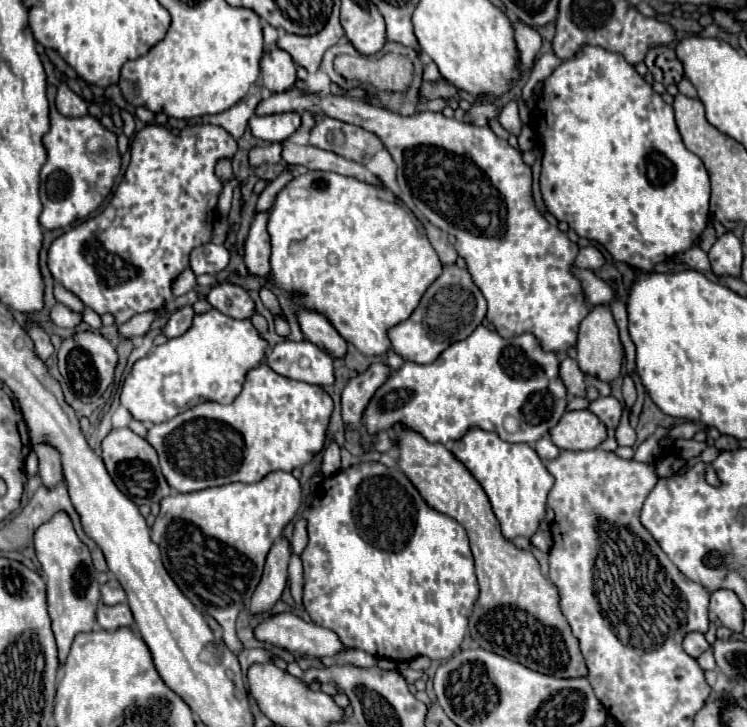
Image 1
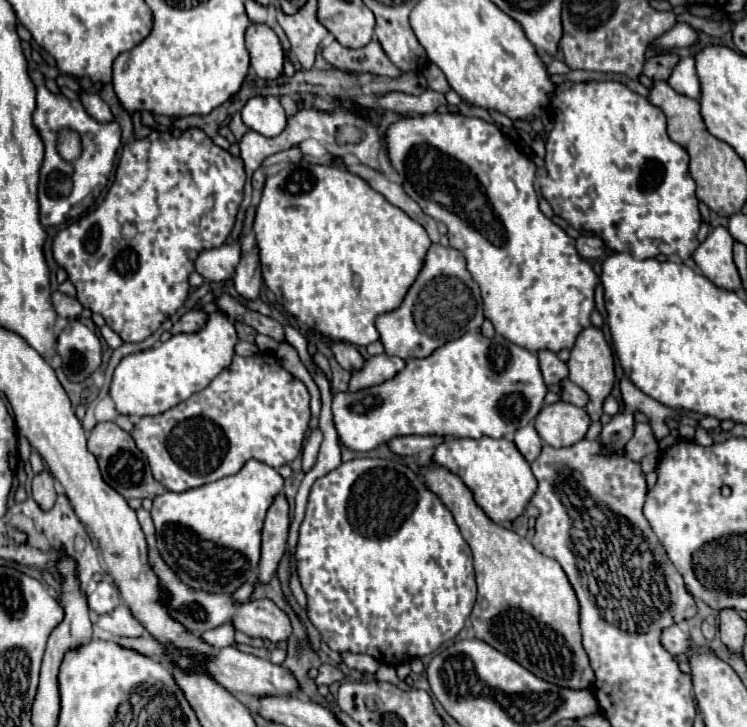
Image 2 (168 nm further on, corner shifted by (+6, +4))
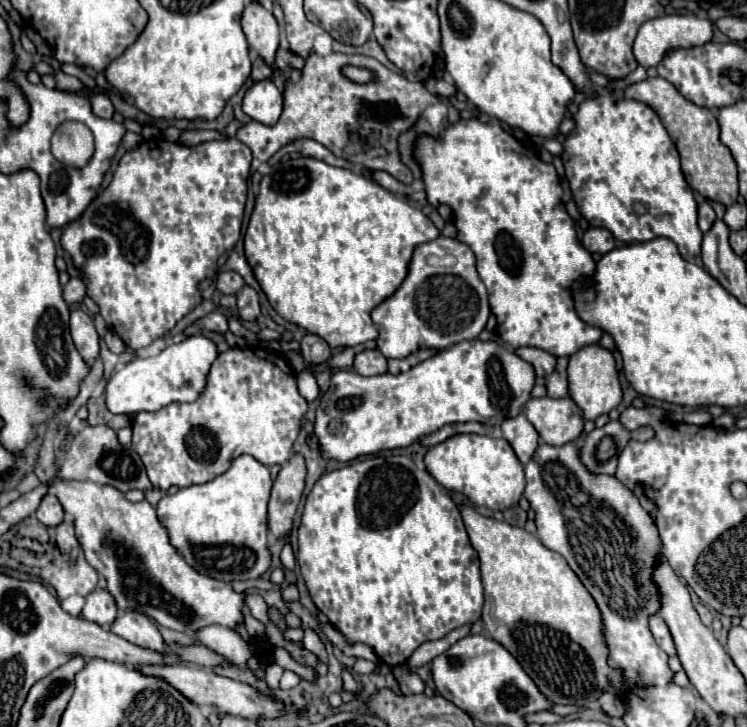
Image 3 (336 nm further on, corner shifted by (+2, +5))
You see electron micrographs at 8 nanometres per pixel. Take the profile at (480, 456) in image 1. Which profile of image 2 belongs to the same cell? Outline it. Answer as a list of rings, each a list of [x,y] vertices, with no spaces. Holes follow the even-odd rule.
[[[447,436],[443,444],[437,446],[433,454],[433,462],[451,470],[457,474],[475,494],[475,502],[481,506],[481,510],[497,524],[511,522],[519,518],[527,504],[531,502],[531,496],[535,496],[537,480],[531,472],[531,466],[523,456],[519,456],[519,450],[515,448],[515,442],[509,438],[455,438]]]

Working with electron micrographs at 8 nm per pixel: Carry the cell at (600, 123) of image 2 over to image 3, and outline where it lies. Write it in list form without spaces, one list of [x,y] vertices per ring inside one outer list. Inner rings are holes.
[[[607,93],[599,95],[597,99],[585,99],[579,105],[575,119],[577,127],[565,139],[565,151],[561,157],[575,203],[583,217],[593,227],[609,229],[619,243],[639,243],[643,239],[655,239],[663,235],[675,241],[683,259],[691,261],[697,257],[701,253],[703,239],[703,233],[697,227],[697,203],[681,173],[679,153],[655,111],[645,103]]]

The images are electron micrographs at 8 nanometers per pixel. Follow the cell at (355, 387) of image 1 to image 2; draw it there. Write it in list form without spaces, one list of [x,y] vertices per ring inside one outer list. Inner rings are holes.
[[[379,354],[379,356],[371,356],[365,360],[363,368],[359,368],[359,372],[351,374],[349,392],[357,392],[361,388],[369,388],[375,384],[381,384],[389,378],[393,378],[399,370],[403,370],[405,360],[397,358],[397,356],[389,356],[389,354]]]

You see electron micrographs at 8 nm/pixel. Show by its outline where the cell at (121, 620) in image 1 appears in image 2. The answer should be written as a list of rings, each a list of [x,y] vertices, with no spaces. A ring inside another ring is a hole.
[[[119,604],[109,614],[103,614],[97,618],[97,626],[113,636],[143,636],[145,628],[137,622],[137,618],[131,614],[131,610],[125,604]]]

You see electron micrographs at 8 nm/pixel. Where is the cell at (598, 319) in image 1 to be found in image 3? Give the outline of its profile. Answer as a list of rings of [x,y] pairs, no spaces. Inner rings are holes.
[[[587,345],[569,357],[567,381],[569,381],[569,397],[583,411],[583,417],[591,419],[591,421],[595,421],[599,415],[615,409],[623,399],[619,375],[615,369],[615,359],[601,345]]]

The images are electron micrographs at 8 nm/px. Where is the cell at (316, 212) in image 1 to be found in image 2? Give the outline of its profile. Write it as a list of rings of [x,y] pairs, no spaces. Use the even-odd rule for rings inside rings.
[[[287,164],[281,172],[269,176],[265,180],[265,188],[263,188],[263,196],[261,202],[257,206],[257,214],[255,214],[255,222],[253,222],[253,232],[257,236],[257,244],[259,244],[259,258],[261,258],[261,270],[263,270],[263,280],[267,284],[267,288],[279,298],[279,302],[285,304],[285,308],[303,324],[307,324],[309,328],[315,328],[317,332],[321,332],[327,338],[333,340],[341,340],[341,342],[349,342],[355,346],[369,346],[371,342],[379,340],[377,328],[375,328],[375,318],[379,314],[397,310],[407,294],[407,290],[411,288],[411,284],[415,282],[417,274],[423,268],[423,260],[427,254],[427,248],[431,246],[431,240],[425,232],[425,228],[421,224],[417,224],[415,220],[411,220],[401,208],[389,204],[379,192],[375,192],[365,180],[361,180],[359,176],[337,168],[337,166],[321,166],[321,164]]]

